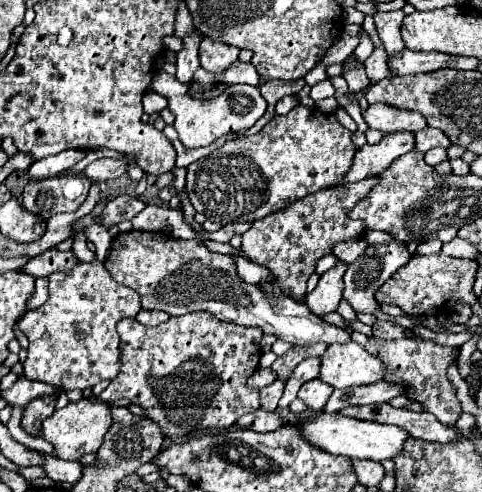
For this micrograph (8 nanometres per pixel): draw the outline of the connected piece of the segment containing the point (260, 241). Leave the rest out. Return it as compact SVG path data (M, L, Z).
M370 175L356 183L336 185L316 195L308 195L300 203L286 207L284 211L276 211L260 221L254 221L252 227L242 235L242 251L244 255L270 269L272 279L258 283L258 287L266 295L286 295L296 299L298 303L304 299L304 283L316 269L316 261L332 255L332 249L340 241L352 241L364 237L364 223L350 219L350 211L370 195L374 185L380 183L378 175Z

